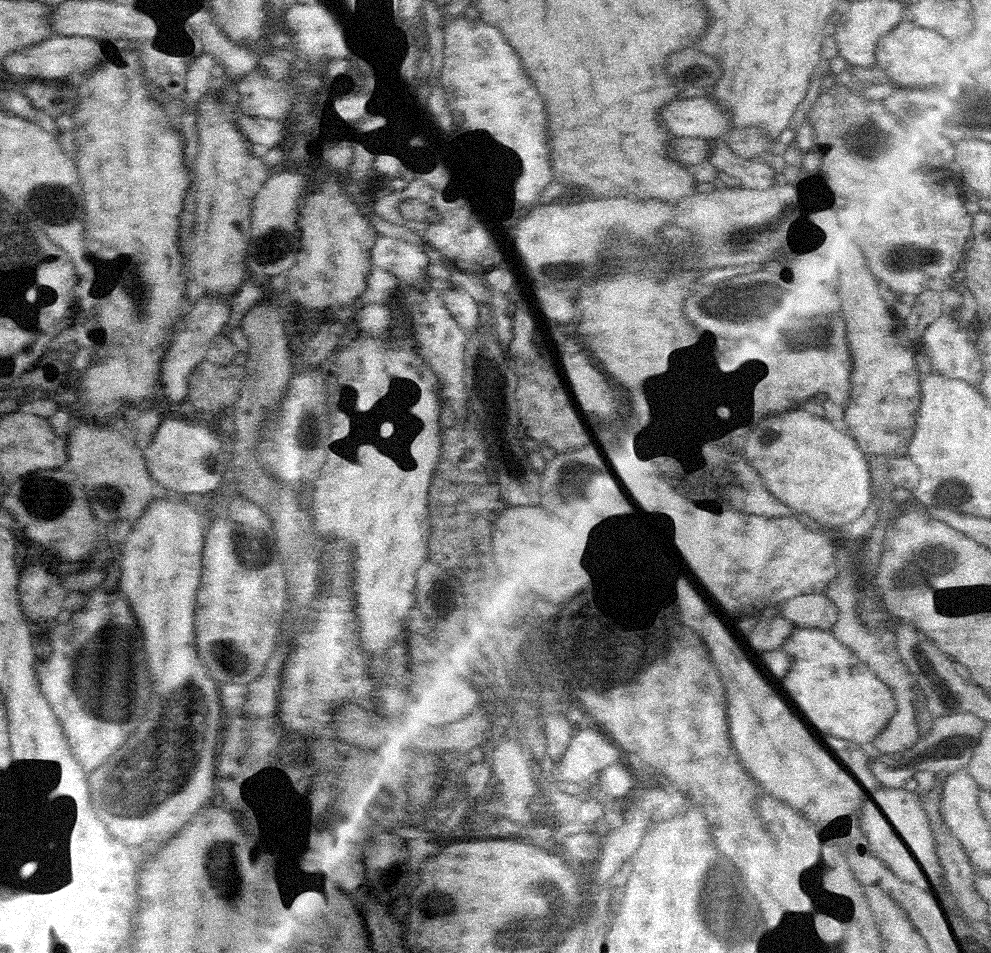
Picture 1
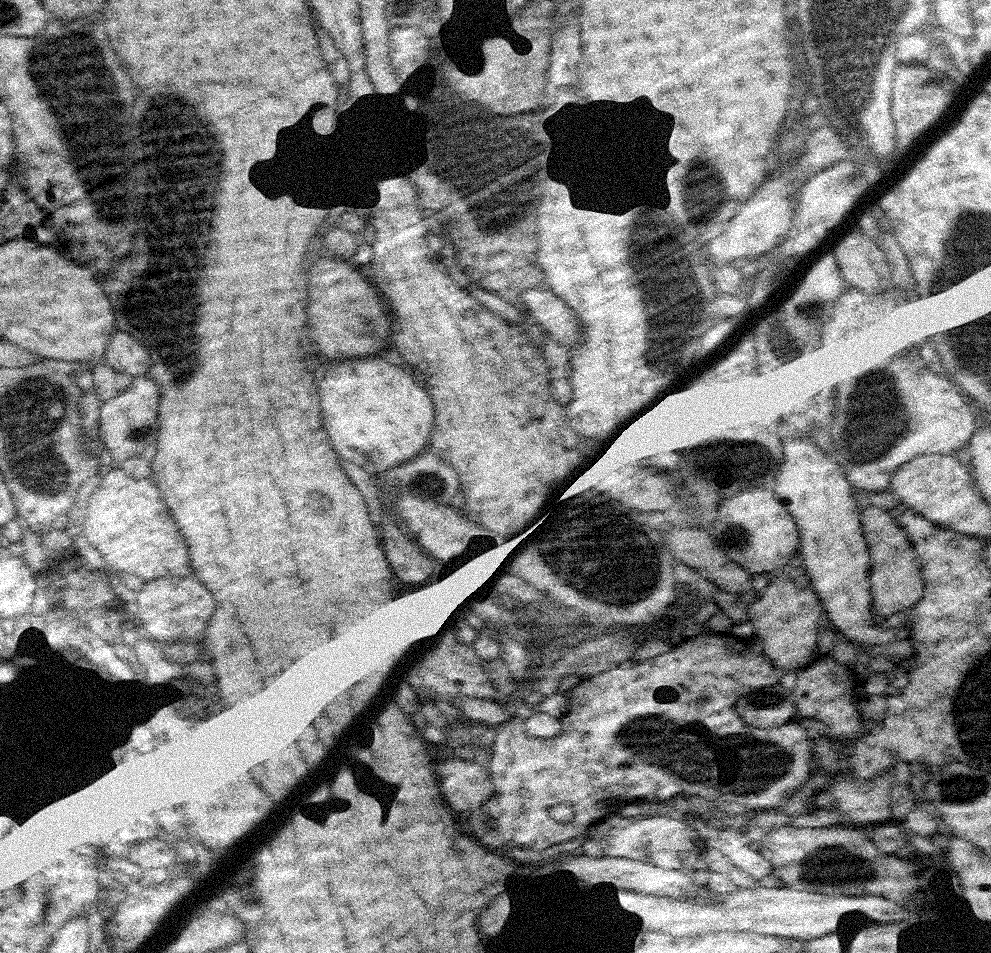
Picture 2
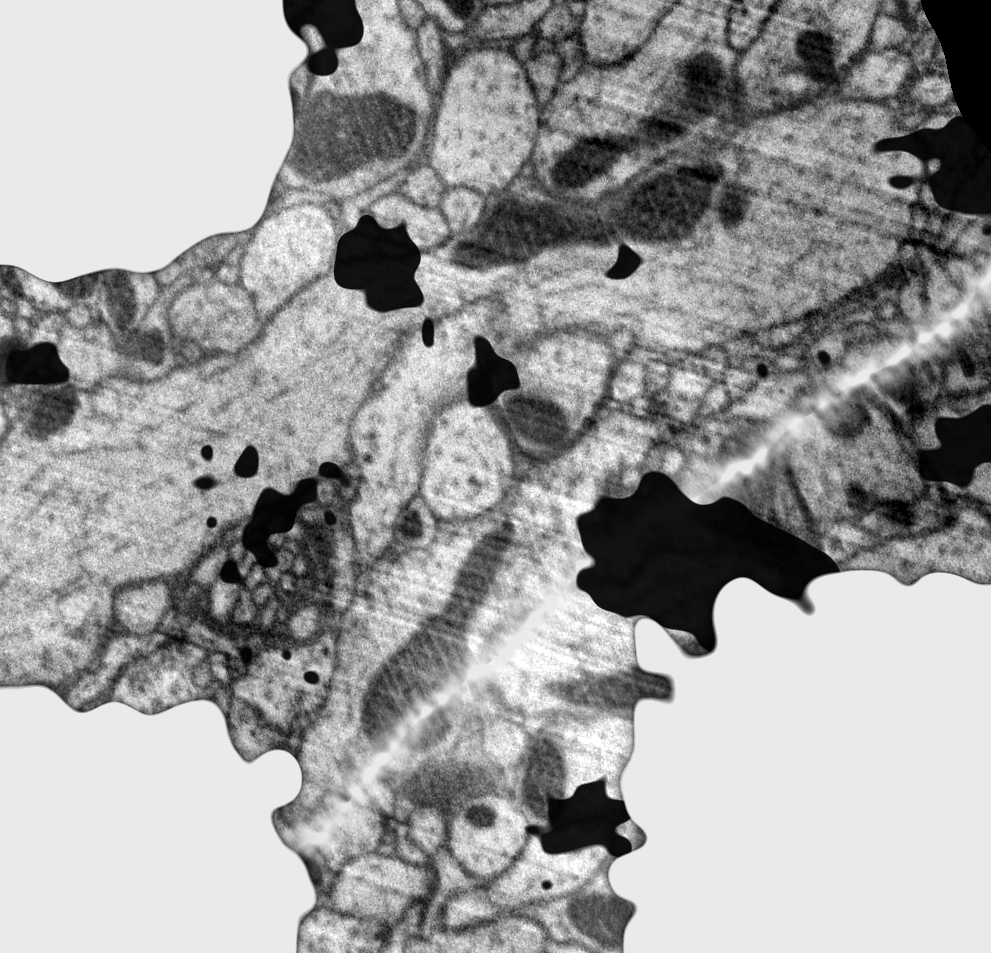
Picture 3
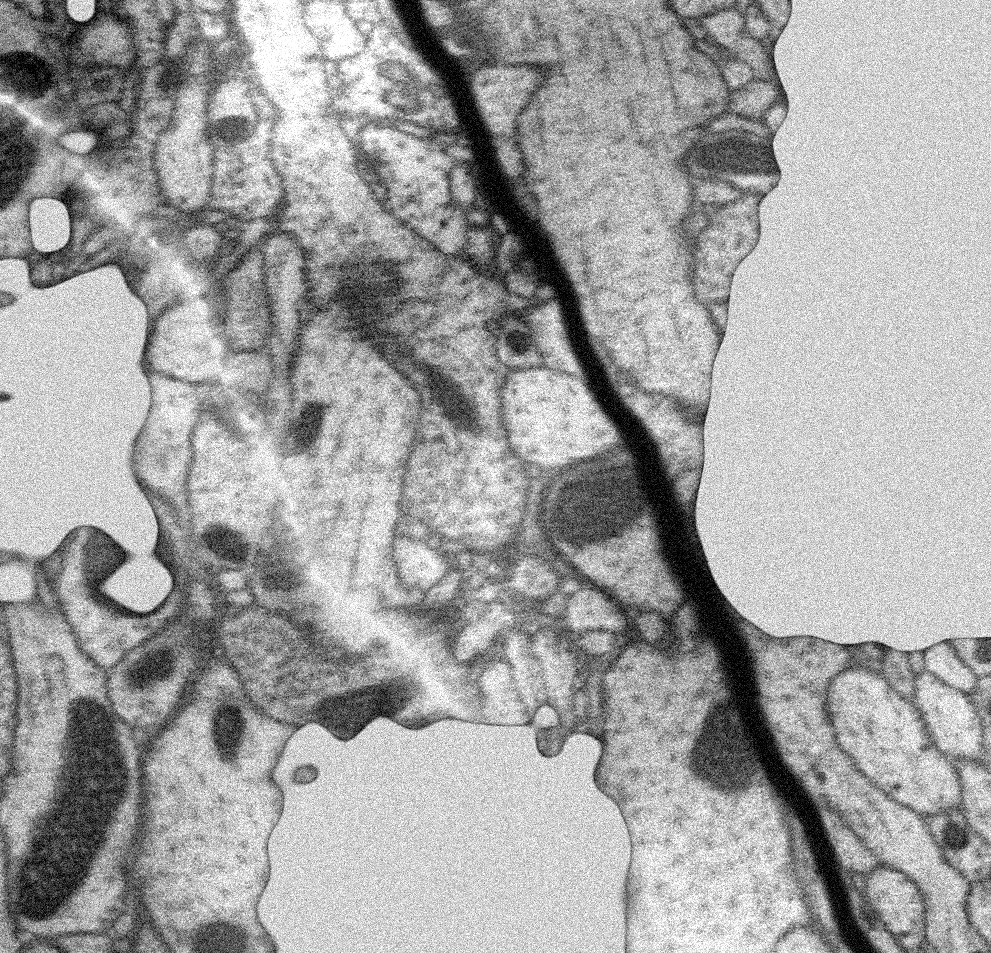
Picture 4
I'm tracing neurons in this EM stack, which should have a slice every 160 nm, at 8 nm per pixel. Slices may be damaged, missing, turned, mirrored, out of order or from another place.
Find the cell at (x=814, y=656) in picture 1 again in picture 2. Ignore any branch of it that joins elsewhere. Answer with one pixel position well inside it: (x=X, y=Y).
(x=38, y=300)

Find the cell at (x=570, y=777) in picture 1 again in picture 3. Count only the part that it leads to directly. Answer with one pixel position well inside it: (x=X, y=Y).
(x=627, y=380)

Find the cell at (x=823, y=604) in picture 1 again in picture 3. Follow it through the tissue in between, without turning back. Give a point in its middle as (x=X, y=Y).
(x=423, y=186)

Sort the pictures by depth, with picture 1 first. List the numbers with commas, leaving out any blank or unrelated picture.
1, 4, 3, 2

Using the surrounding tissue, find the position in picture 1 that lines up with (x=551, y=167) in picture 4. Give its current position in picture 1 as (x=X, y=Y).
(x=585, y=309)

